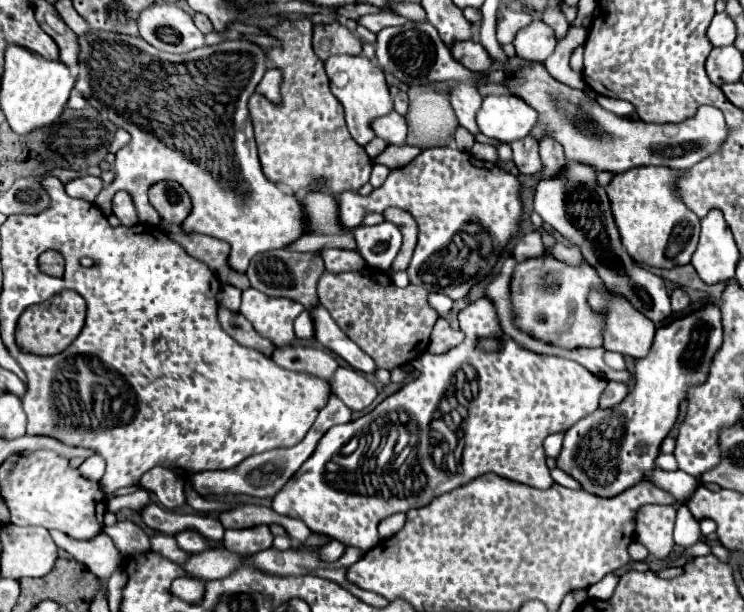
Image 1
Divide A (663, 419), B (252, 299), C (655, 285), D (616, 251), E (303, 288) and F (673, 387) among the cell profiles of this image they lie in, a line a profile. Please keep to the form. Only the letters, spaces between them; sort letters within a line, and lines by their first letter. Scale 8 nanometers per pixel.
A F
B
C D
E

